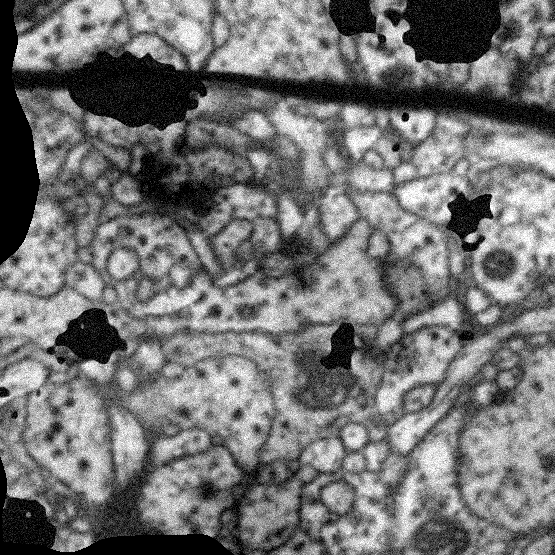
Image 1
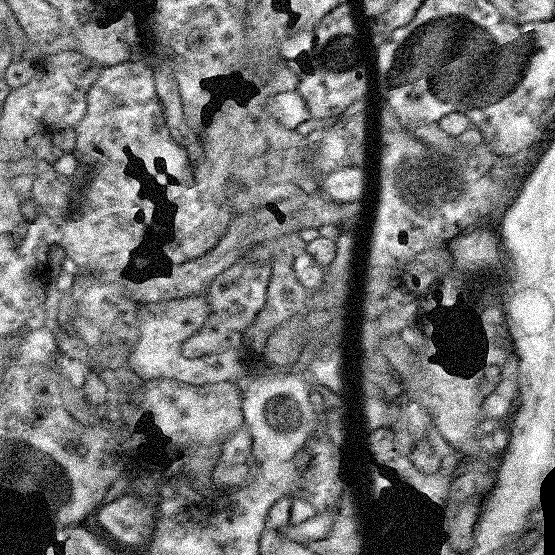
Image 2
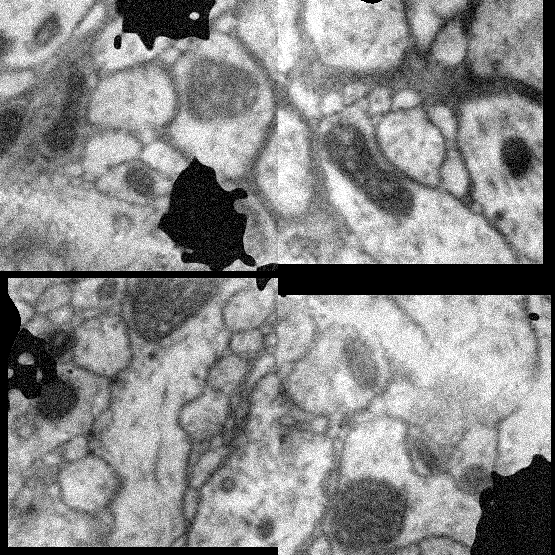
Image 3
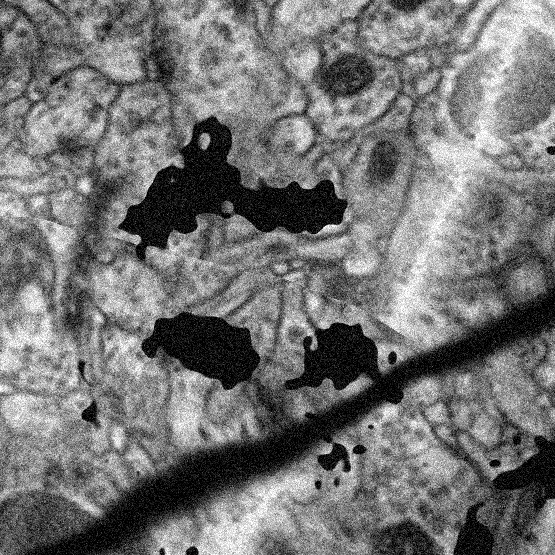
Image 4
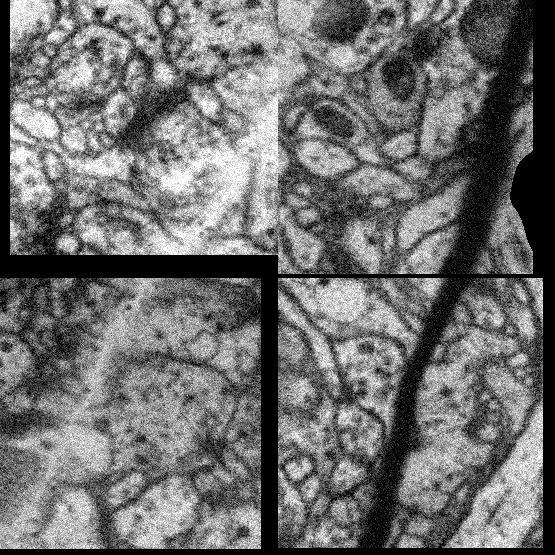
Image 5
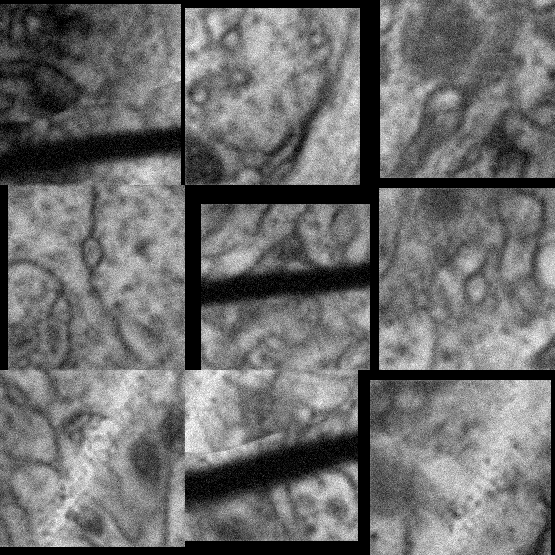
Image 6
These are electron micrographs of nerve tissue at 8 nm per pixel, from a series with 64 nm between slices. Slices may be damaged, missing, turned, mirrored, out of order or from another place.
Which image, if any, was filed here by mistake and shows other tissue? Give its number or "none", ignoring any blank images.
3

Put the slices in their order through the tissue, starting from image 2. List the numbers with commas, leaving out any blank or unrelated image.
2, 4, 5, 6, 1

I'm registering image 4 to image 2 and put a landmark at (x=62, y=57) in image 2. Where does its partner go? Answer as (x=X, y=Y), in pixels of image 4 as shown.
(x=82, y=72)

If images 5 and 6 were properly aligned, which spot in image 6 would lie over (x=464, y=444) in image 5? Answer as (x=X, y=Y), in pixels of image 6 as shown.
(x=293, y=74)

